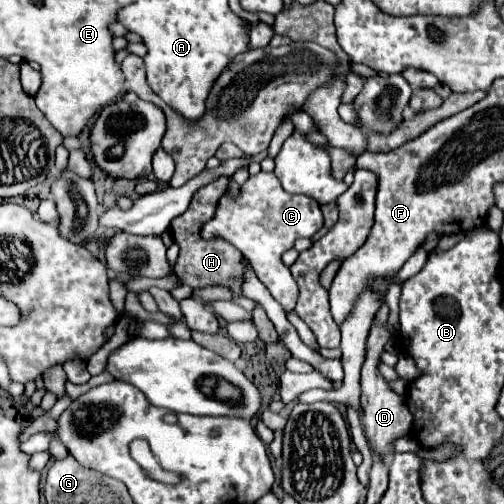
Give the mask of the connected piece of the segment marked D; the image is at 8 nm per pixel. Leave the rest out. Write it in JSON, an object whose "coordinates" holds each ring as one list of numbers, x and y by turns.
{"coordinates":[[384,303,374,319,374,325,370,329,370,337,368,337,368,351,366,351,366,361,362,367,362,377,360,377,360,385,362,385,362,395,360,395,360,407,362,407,362,425,364,425,364,435,370,441,374,453,382,459,382,461,390,461,390,457,394,455,394,441,398,437,404,437,410,433,412,429,412,413,408,411,404,399,400,395,396,395,388,383,384,381,384,377,378,371,378,363,380,363,380,353,384,351,384,345,390,341,390,333,386,329,386,319,388,319,388,305]]}

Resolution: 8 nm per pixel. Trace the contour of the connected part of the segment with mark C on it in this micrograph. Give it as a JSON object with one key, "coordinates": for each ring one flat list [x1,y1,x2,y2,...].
{"coordinates":[[258,173,250,175,250,179,240,187,236,197,224,193,216,205,216,213,208,219,200,235,202,239,220,237,234,245,252,265,258,279,268,287,272,297,282,305,282,309,294,311,298,299,298,287,292,279,292,273,286,265,282,265,282,253,294,247,298,237,312,237,324,225,324,217,316,199,308,195,290,195,280,189,280,183,274,173]]}

